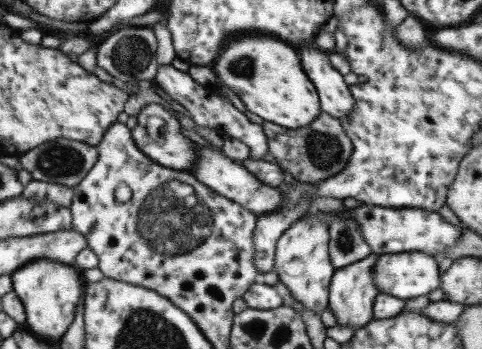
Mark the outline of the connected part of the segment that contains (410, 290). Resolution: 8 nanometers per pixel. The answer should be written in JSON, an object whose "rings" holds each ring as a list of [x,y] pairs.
{"rings":[[[419,251],[377,254],[371,275],[379,292],[404,301],[408,301],[412,297],[428,294],[440,285],[438,259]]]}

